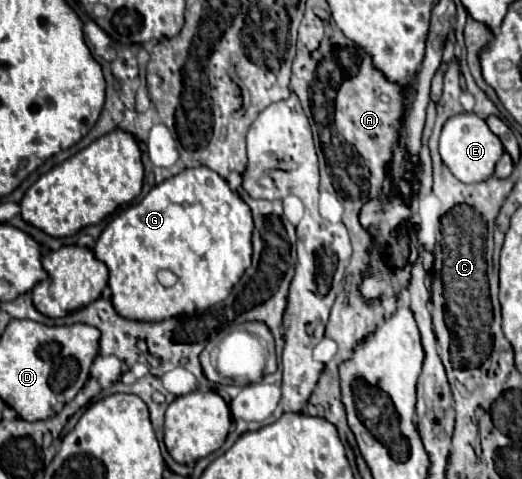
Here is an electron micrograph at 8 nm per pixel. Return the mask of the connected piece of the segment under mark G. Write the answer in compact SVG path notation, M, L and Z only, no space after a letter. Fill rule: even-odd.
M194 167L194 169L184 169L182 173L162 181L160 185L156 185L140 203L134 203L130 207L126 207L112 223L108 223L108 227L102 231L102 235L98 237L96 241L96 247L94 247L94 255L98 261L102 261L108 271L110 271L110 281L108 281L108 287L112 291L112 307L116 309L116 313L124 319L132 319L132 321L146 321L146 323L152 323L152 321L164 321L164 319L170 319L170 317L176 317L176 315L194 315L194 313L202 313L206 311L208 307L224 301L232 287L238 283L238 279L242 277L242 273L250 267L250 257L252 257L252 213L250 213L250 207L238 197L238 193L234 193L228 183L218 175L214 173L212 169L208 167ZM160 269L170 269L178 275L178 283L172 285L172 287L162 287L156 279L156 273Z

